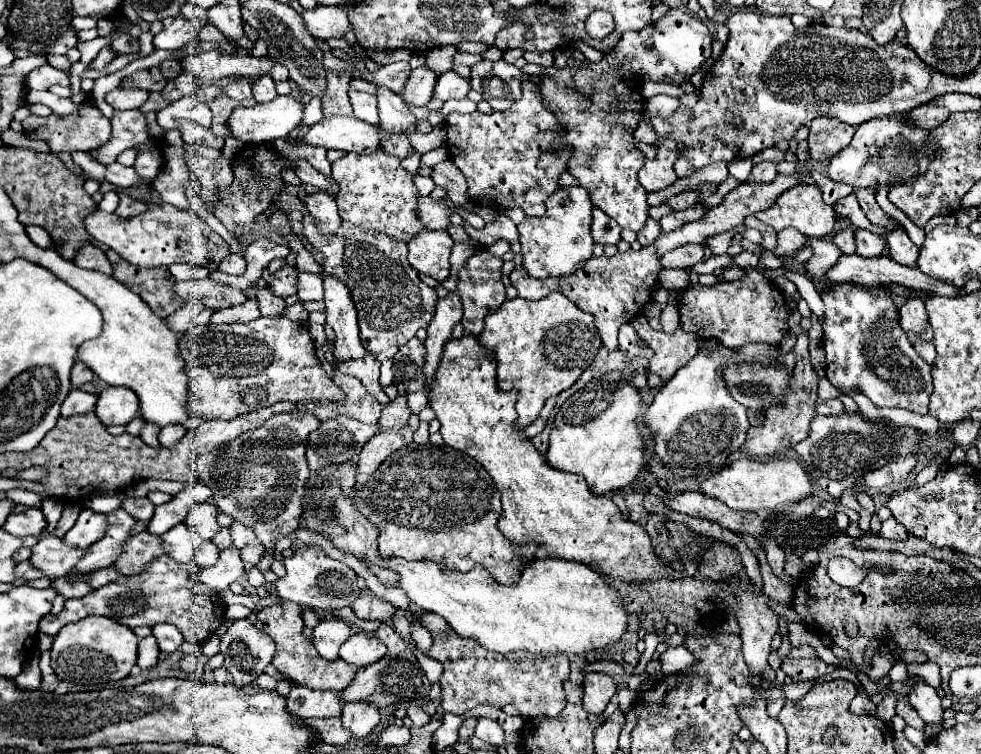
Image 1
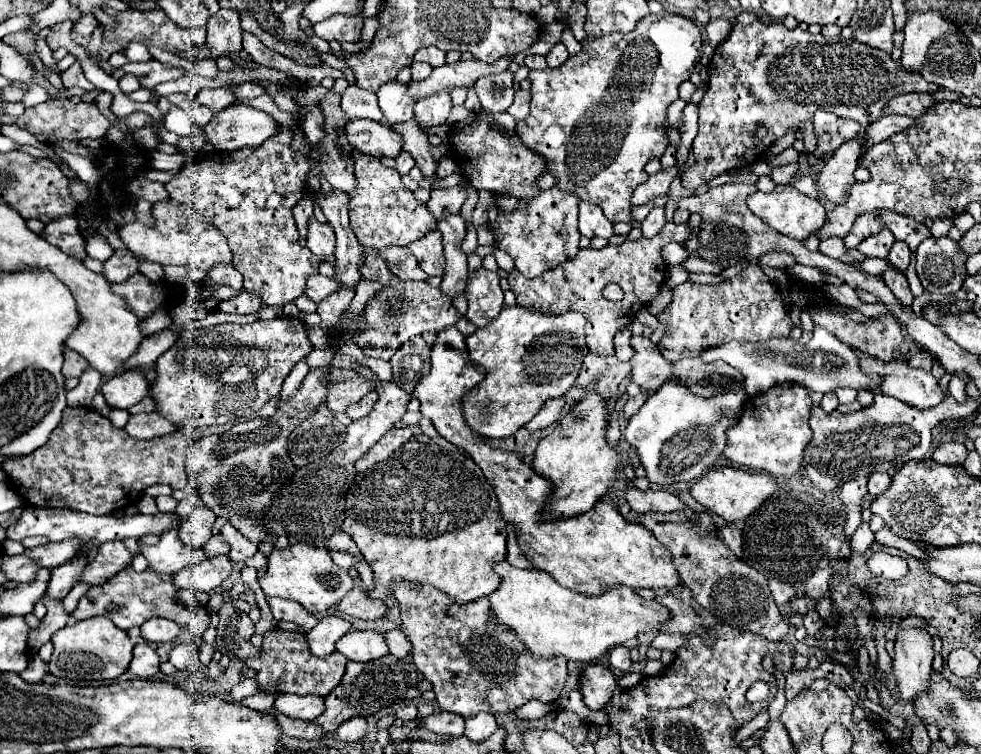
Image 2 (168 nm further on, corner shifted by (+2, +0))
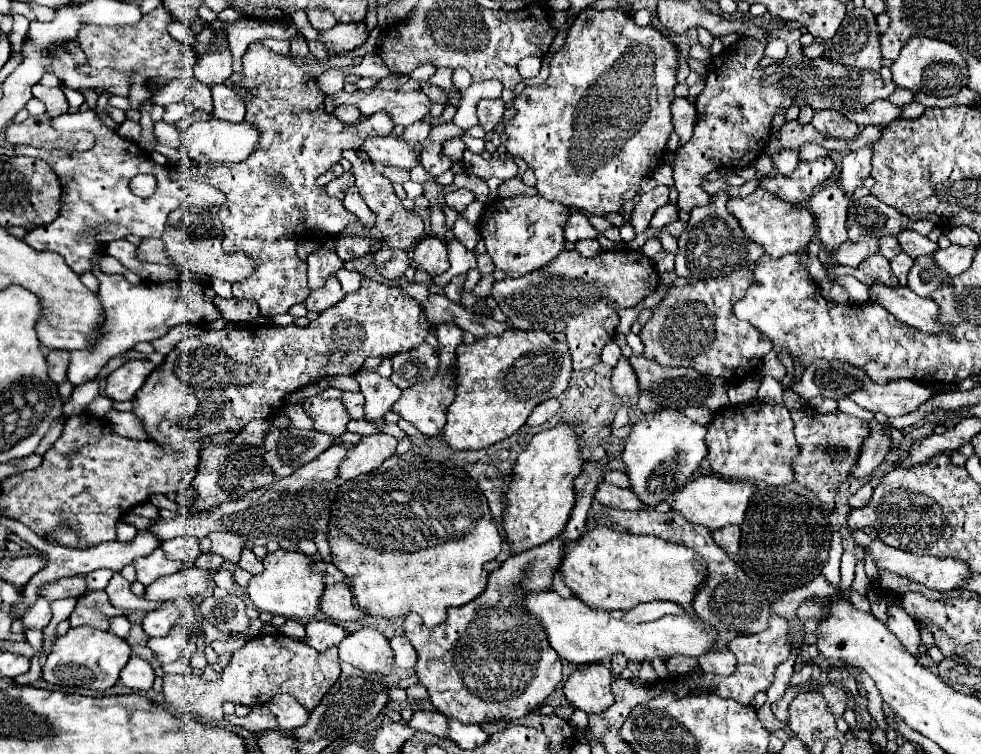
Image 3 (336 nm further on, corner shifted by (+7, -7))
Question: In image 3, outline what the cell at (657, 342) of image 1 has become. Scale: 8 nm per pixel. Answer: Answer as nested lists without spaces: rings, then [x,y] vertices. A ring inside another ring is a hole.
[[[621,358],[619,364],[613,368],[611,376],[611,392],[619,398],[635,398],[639,394],[639,384],[635,370],[627,364],[627,358]]]

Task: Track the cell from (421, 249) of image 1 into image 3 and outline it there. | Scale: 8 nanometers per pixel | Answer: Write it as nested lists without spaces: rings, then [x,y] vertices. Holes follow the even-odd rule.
[[[425,236],[423,240],[419,240],[413,254],[413,262],[417,264],[417,268],[425,270],[429,276],[439,276],[449,268],[447,246],[439,236]]]

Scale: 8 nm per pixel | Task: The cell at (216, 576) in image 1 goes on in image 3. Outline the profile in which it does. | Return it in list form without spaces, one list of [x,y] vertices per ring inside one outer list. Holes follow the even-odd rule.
[[[191,566],[155,580],[151,586],[145,588],[143,598],[153,602],[165,602],[165,600],[183,598],[187,594],[191,596],[205,594],[209,588],[211,588],[211,572]]]

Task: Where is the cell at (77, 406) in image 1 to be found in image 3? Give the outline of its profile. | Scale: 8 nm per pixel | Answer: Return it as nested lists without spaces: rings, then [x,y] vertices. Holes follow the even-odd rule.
[[[101,257],[93,260],[93,274],[99,280],[99,300],[103,304],[103,322],[99,324],[97,340],[91,348],[73,350],[67,378],[75,386],[85,384],[97,376],[97,372],[109,362],[109,358],[131,350],[137,342],[151,342],[169,332],[169,328],[179,324],[201,324],[221,318],[219,308],[213,304],[215,292],[211,286],[199,284],[195,280],[175,280],[175,282],[141,282],[129,284],[121,274],[105,274],[100,269]]]

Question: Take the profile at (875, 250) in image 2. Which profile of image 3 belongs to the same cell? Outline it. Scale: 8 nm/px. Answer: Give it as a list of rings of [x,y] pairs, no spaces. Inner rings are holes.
[[[883,236],[881,238],[881,250],[879,250],[887,260],[891,260],[891,258],[895,258],[899,252],[901,252],[901,246],[899,246],[899,242],[897,242],[897,238],[895,236]]]

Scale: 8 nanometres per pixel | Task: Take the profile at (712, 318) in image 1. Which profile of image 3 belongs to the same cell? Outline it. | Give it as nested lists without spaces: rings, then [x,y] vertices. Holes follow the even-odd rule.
[[[739,268],[727,276],[699,280],[683,288],[669,288],[667,296],[653,308],[651,320],[639,332],[645,344],[643,356],[663,366],[695,368],[707,376],[727,378],[727,382],[749,376],[771,352],[771,342],[731,312],[735,300],[741,300],[751,282],[753,272]]]

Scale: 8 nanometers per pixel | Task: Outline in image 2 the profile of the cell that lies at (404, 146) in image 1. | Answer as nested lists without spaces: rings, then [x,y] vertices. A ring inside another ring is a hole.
[[[402,151],[402,153],[394,159],[394,169],[396,169],[400,175],[410,173],[412,167],[414,167],[414,159],[412,159],[412,155],[406,153],[406,151]]]

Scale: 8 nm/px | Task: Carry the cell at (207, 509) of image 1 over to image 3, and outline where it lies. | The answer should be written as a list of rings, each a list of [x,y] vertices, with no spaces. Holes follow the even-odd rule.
[[[179,536],[175,540],[165,540],[161,544],[161,548],[163,548],[167,558],[179,560],[179,562],[185,562],[185,564],[193,562],[201,554],[199,542],[197,542],[195,536]]]

